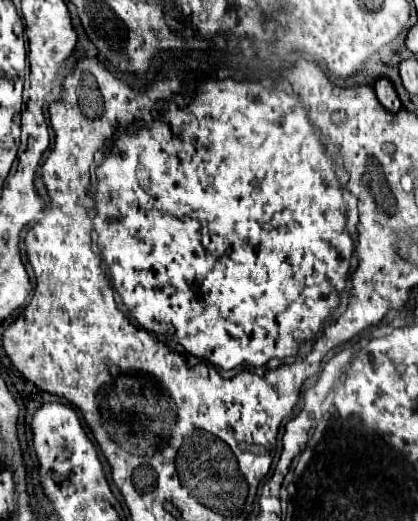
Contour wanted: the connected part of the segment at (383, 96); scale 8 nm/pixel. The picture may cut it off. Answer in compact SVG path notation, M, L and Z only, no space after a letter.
M377 79L375 85L373 85L373 89L377 93L379 103L385 105L385 109L389 113L397 113L401 109L401 101L399 101L399 97L397 97L397 93L395 93L395 89L393 89L393 85L391 85L389 79Z

